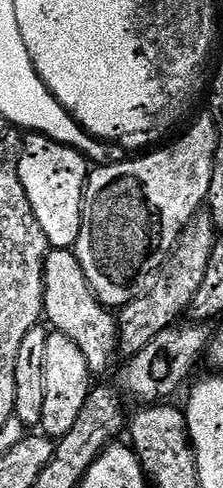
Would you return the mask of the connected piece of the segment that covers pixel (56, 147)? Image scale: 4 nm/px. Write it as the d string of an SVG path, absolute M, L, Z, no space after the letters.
M31 133L27 138L30 139L21 143L18 156L20 184L24 184L28 204L32 204L32 212L40 223L50 247L56 250L69 250L80 236L82 197L86 191L88 159L80 151L54 142L43 134Z

